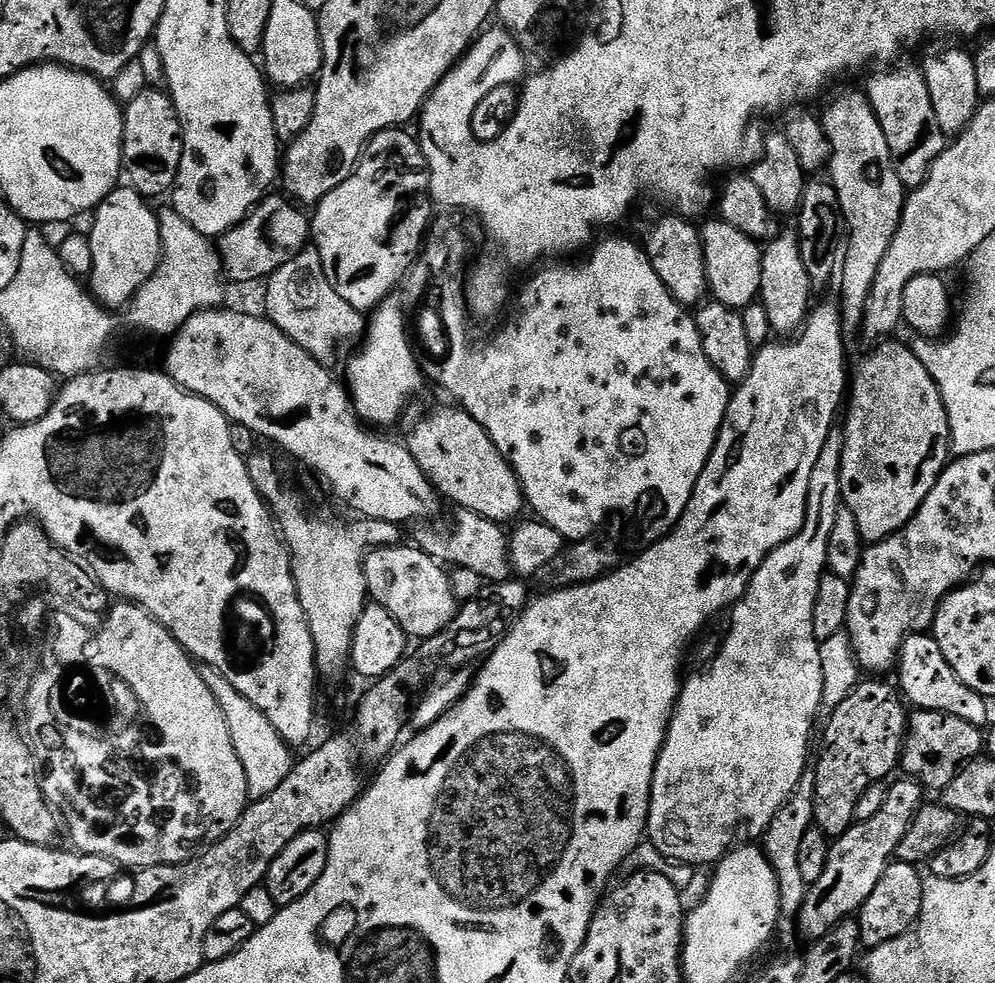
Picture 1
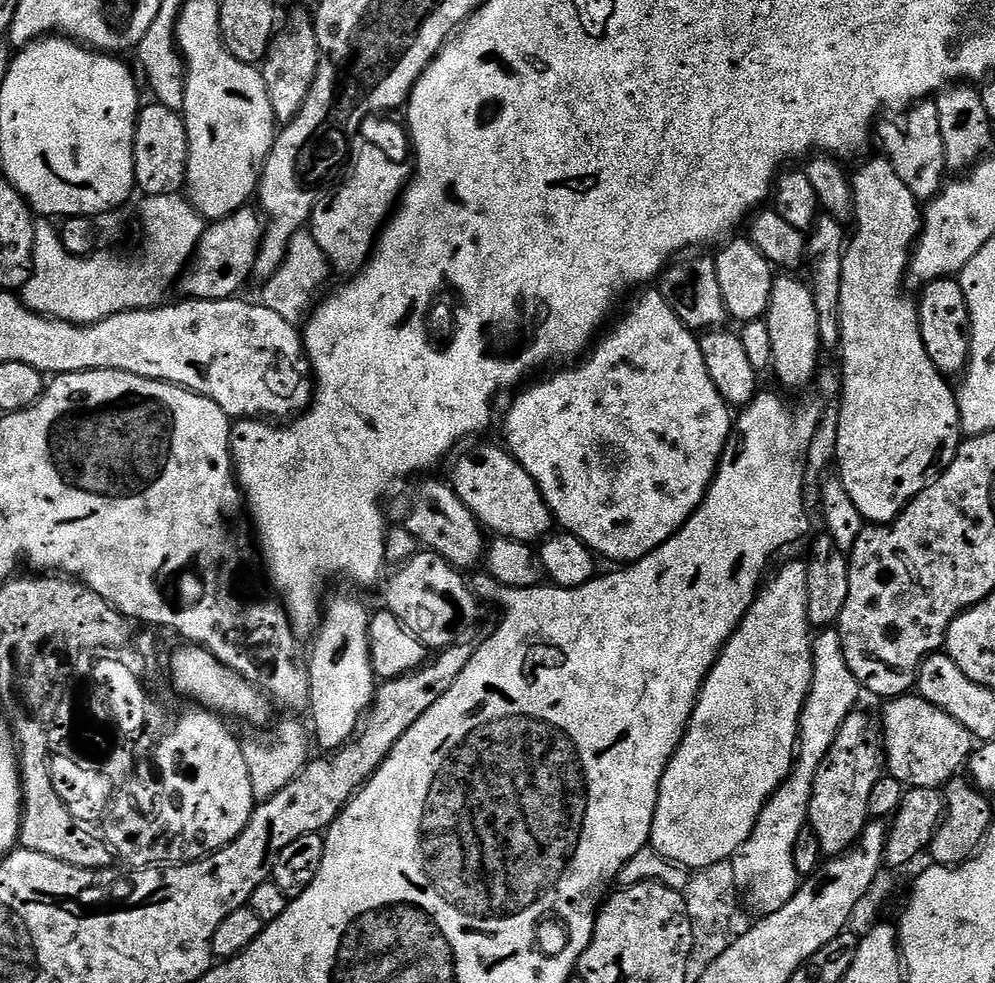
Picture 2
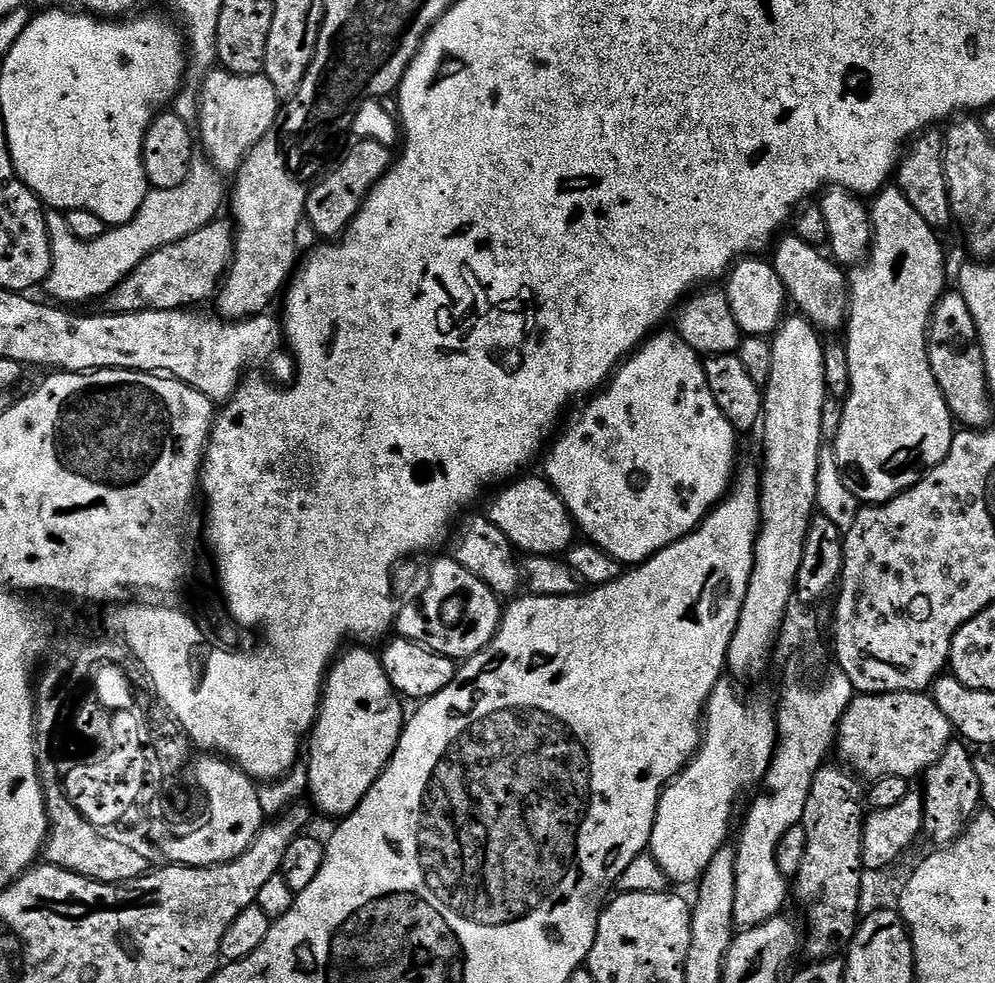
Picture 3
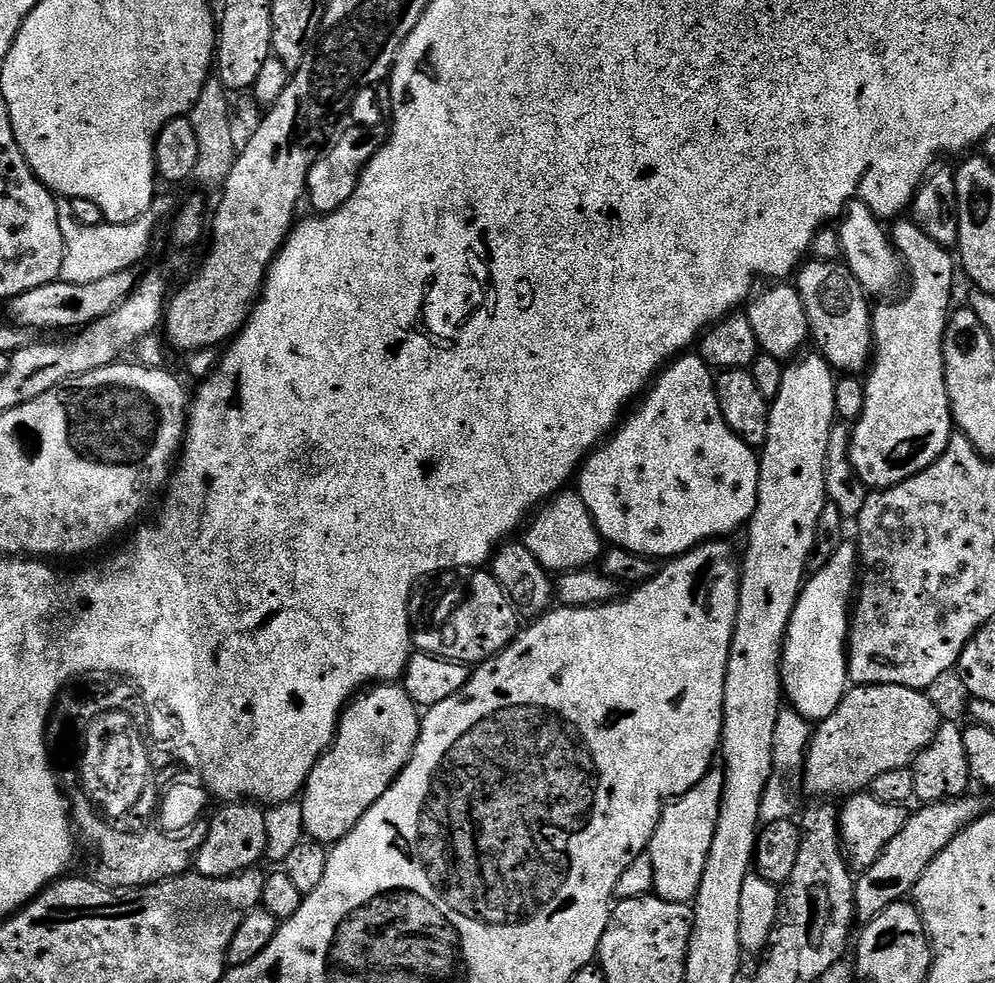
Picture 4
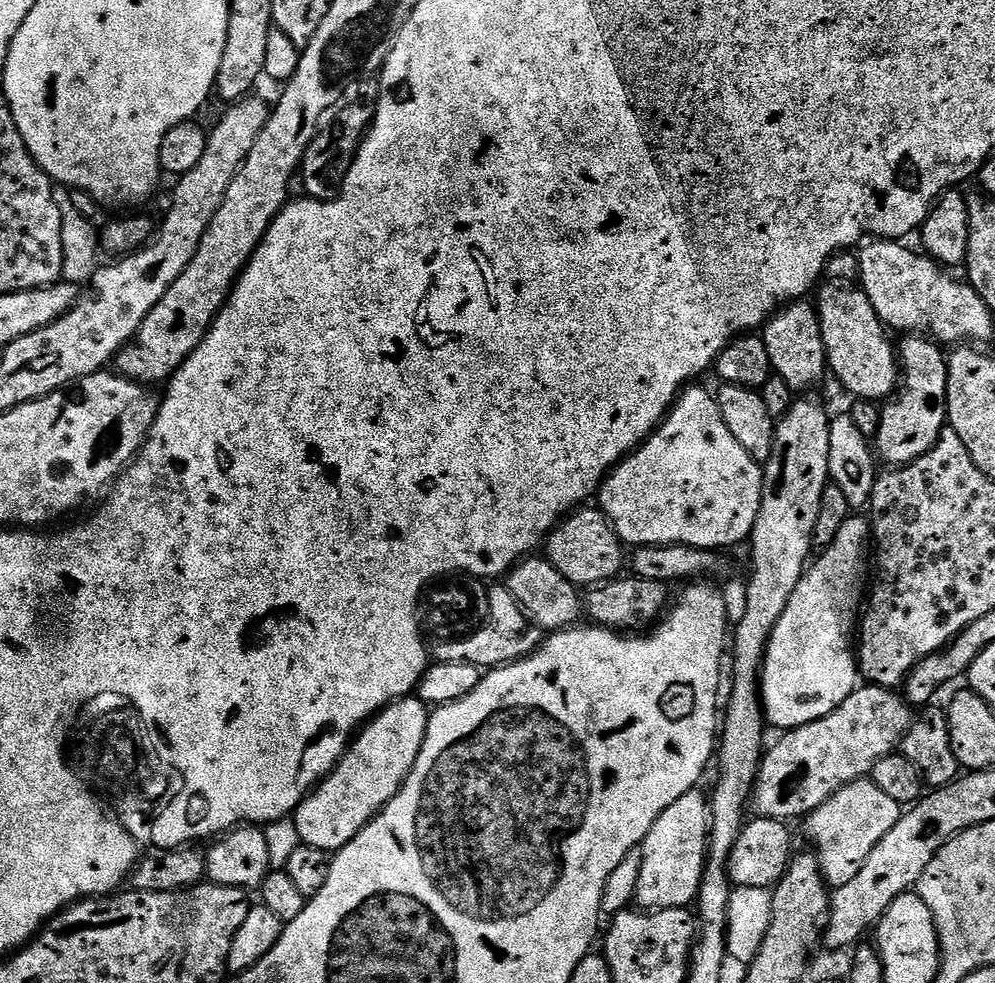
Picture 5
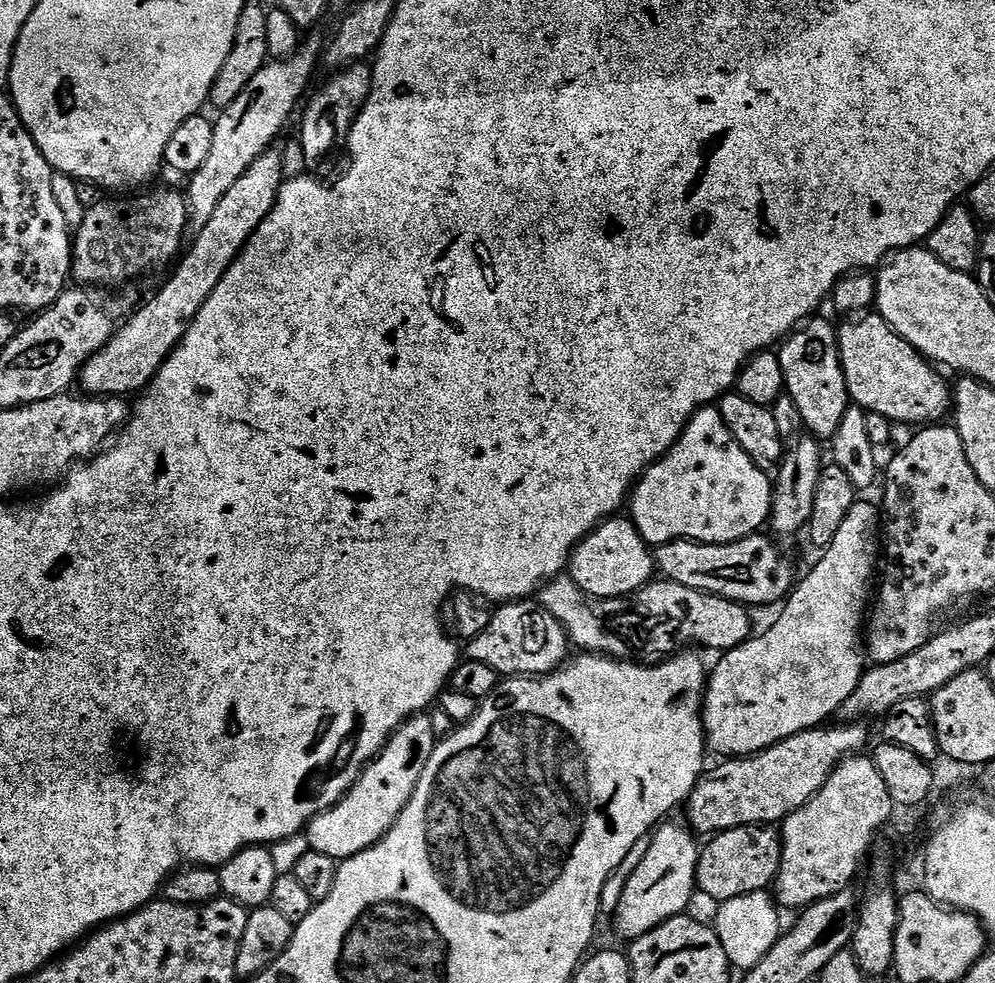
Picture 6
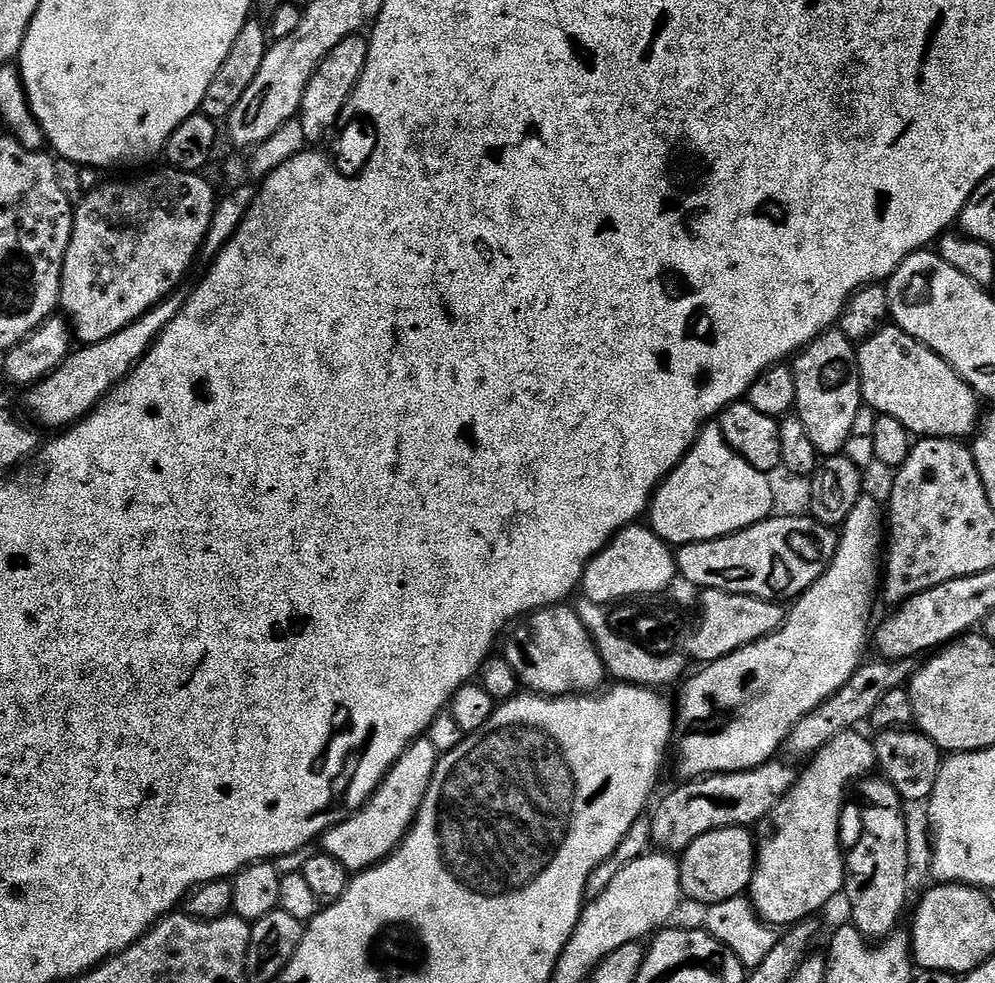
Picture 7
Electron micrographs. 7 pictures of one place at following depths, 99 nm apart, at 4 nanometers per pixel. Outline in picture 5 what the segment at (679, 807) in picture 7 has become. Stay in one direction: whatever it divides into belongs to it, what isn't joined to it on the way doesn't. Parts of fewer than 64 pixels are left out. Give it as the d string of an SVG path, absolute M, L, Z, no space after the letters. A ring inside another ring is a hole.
M857 687L850 698L826 714L826 718L785 731L781 735L784 737L765 751L752 791L751 811L765 820L792 822L795 816L807 817L838 790L855 780L865 779L882 758L893 755L904 741L913 719L913 705L893 689Z

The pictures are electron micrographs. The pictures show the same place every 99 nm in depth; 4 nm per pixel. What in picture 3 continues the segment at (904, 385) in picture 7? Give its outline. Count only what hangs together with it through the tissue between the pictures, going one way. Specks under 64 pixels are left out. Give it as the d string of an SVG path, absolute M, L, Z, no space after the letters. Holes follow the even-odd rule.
M784 234L775 241L770 263L778 278L782 278L789 301L800 307L797 308L799 313L807 317L821 333L836 334L839 328L841 331L847 325L848 310L852 306L852 290L845 269L820 252L823 251L817 245L802 242L802 238L794 234Z

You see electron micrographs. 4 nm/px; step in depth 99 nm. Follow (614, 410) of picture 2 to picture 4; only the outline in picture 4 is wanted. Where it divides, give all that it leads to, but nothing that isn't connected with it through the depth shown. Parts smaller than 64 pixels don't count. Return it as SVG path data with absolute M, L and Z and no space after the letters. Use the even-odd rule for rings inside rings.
M681 354L675 357L655 377L654 383L647 389L646 395L639 401L639 404L640 409L632 417L629 415L615 429L614 434L608 437L606 443L597 447L589 455L588 459L580 465L578 491L586 510L590 510L592 521L596 523L596 529L600 531L600 535L604 537L609 545L625 548L628 552L633 552L639 556L675 558L681 556L684 552L690 551L692 548L697 548L700 544L708 543L709 540L731 537L731 532L736 532L739 528L741 531L751 520L754 510L758 506L760 461L757 453L749 444L742 442L742 438L738 438L738 434L734 434L734 430L730 430L730 426L726 426L726 418L722 418L722 410L718 406L713 369L709 368L705 360L698 354Z

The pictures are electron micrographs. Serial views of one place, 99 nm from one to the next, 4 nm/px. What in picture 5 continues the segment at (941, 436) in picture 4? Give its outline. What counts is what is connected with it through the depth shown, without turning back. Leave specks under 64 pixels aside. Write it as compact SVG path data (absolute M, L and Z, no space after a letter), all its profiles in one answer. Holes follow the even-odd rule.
M920 334L901 340L904 341L899 341L898 359L902 369L902 390L895 393L891 402L883 405L880 426L874 437L875 451L888 466L913 464L922 458L922 454L929 452L938 442L948 418L948 361L945 353L940 353L941 345Z

